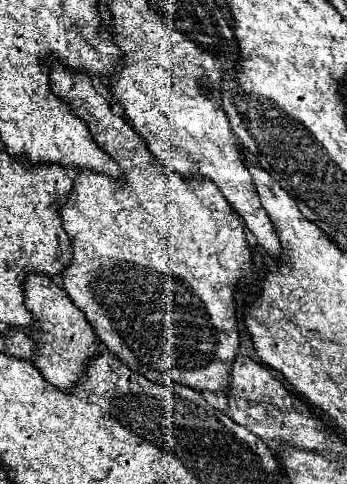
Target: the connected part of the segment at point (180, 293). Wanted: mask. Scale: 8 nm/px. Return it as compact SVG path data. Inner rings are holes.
M53 64L51 66L51 80L53 80L55 94L71 104L75 114L79 114L79 118L83 118L85 124L89 126L93 140L109 156L113 156L113 160L119 162L121 170L125 172L125 184L115 184L115 180L109 180L109 176L101 176L101 174L77 172L77 180L75 180L71 198L63 206L63 228L69 234L71 246L73 246L73 252L75 252L73 264L63 274L63 288L67 290L69 298L73 300L73 304L77 304L85 312L87 322L93 326L97 338L107 346L109 352L113 352L131 370L137 370L139 374L145 374L145 378L153 378L153 382L159 382L159 384L183 384L183 386L189 386L189 388L199 390L199 392L201 390L223 392L223 388L229 388L229 374L231 374L233 358L239 352L239 328L237 328L235 292L247 278L251 278L255 274L251 246L247 244L247 238L245 238L245 232L243 232L243 224L239 222L237 212L233 212L233 208L227 202L227 198L221 194L221 190L213 182L209 182L209 178L205 180L201 174L193 174L189 178L181 178L173 168L167 168L161 160L157 160L149 152L149 148L145 144L145 138L141 138L135 132L135 128L129 130L129 122L125 122L125 118L121 118L119 106L113 106L113 102L107 104L107 100L101 94L97 94L97 90L93 88L89 76L85 76L81 72L73 72L73 70L69 70L69 68L61 66L61 64Z

